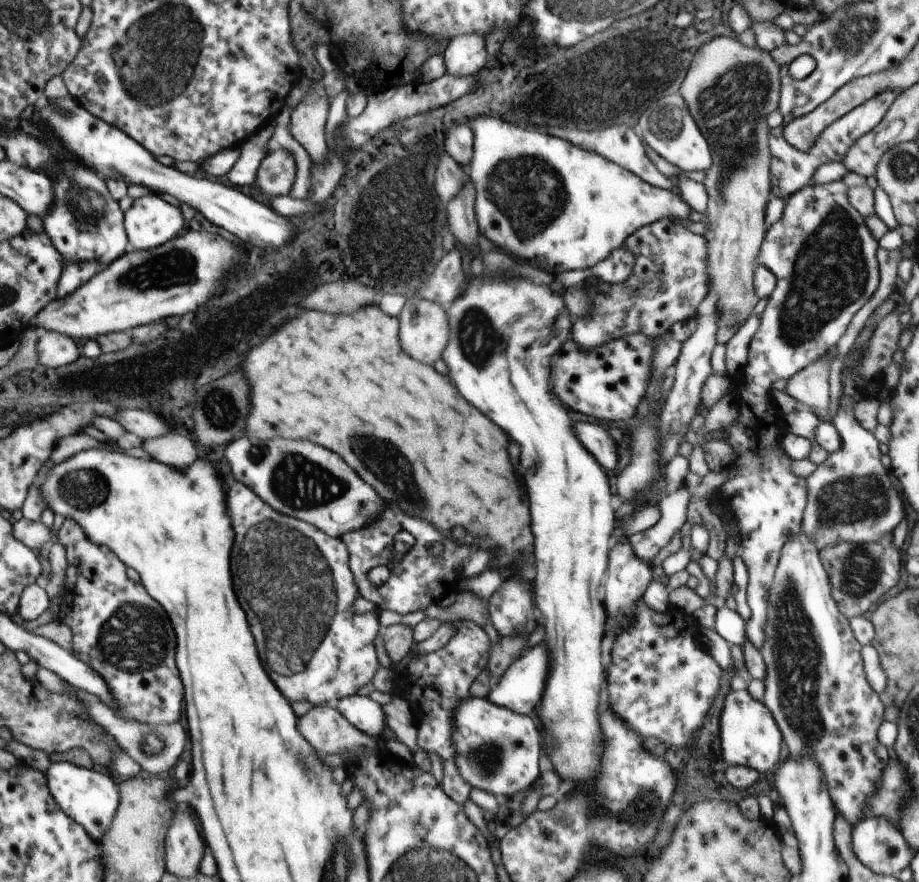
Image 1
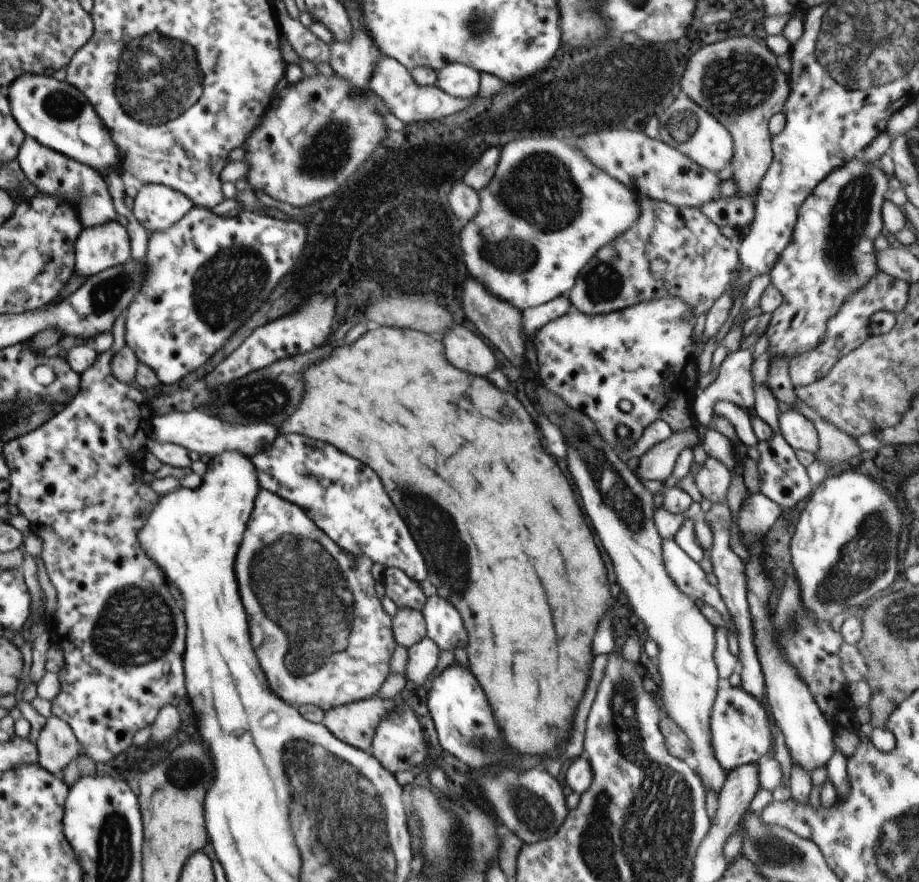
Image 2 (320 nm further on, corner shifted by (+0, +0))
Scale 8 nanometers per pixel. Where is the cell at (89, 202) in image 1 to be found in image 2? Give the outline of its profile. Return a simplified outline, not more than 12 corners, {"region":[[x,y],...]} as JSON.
{"region":[[23,140],[16,159],[40,194],[77,210],[83,228],[116,220],[96,169]]}

